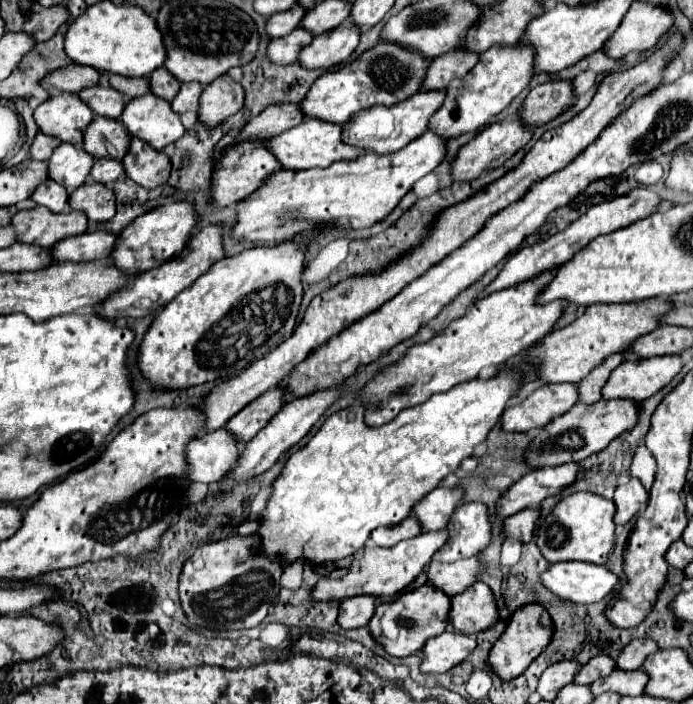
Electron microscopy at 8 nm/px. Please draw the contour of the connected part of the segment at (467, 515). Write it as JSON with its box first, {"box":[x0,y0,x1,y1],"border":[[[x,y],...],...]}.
{"box":[435,503,491,561],"border":[[[463,503],[449,523],[449,541],[435,561],[459,561],[479,555],[491,543],[491,519],[485,503]]]}

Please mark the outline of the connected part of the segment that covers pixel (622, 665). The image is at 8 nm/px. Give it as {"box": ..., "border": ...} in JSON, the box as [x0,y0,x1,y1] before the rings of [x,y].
{"box":[615,639,659,671],"border":[[[633,639],[629,645],[623,647],[623,651],[619,653],[619,657],[615,659],[617,663],[617,669],[623,669],[623,671],[635,671],[635,669],[641,669],[643,667],[643,661],[651,655],[659,651],[657,643],[653,639]]]}

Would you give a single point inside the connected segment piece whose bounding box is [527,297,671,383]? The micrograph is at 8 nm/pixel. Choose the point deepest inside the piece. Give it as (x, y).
(567, 354)

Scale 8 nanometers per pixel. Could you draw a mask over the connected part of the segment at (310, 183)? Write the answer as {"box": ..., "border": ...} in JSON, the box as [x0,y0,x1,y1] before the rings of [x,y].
{"box":[233,129,447,245],"border":[[[427,129],[421,137],[415,137],[409,145],[383,157],[365,153],[353,161],[337,161],[327,169],[305,169],[273,173],[263,187],[259,187],[249,199],[239,203],[237,225],[233,235],[247,241],[263,241],[267,245],[281,243],[305,229],[317,225],[337,225],[363,229],[387,217],[393,207],[411,191],[413,183],[431,173],[447,155],[447,141],[435,137]]]}

